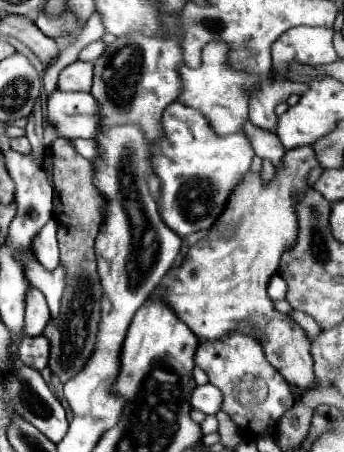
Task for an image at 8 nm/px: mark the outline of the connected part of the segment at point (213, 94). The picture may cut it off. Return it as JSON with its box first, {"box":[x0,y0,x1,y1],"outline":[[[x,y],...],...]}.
{"box":[176,43,256,135],"outline":[[[210,43],[204,51],[204,65],[198,69],[190,69],[182,65],[178,69],[182,79],[182,93],[176,101],[182,105],[200,109],[204,117],[208,117],[208,123],[216,133],[230,135],[242,129],[242,123],[248,119],[248,93],[252,87],[256,87],[256,79],[246,73],[234,73],[226,69],[226,53],[228,47],[224,43]]]}

